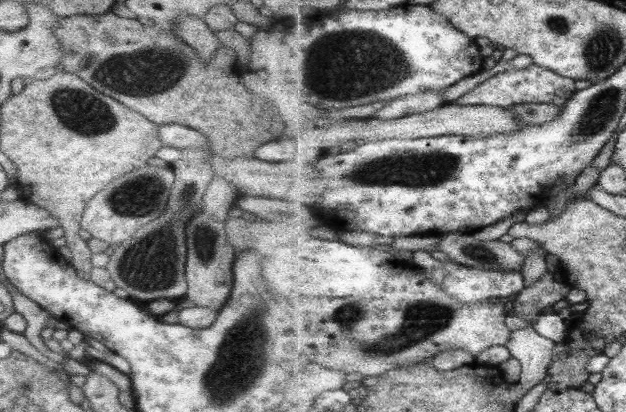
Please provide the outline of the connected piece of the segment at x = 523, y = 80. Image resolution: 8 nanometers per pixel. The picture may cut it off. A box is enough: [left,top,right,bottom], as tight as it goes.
[456,63,578,108]

